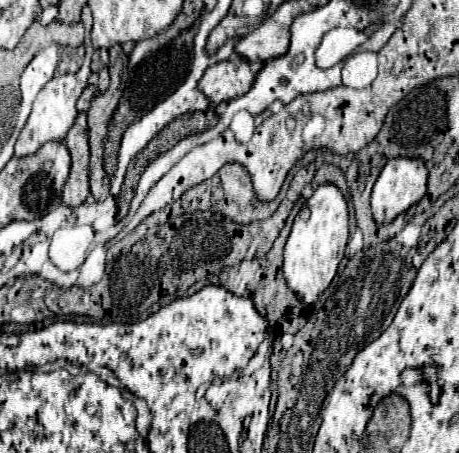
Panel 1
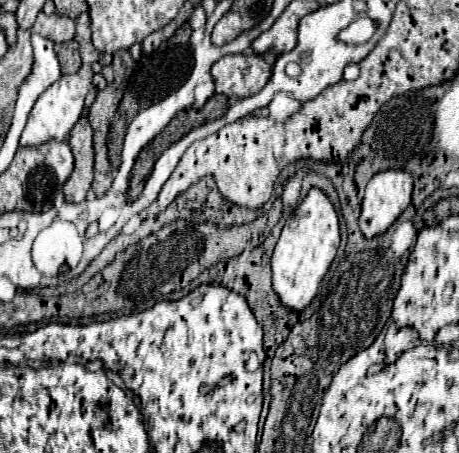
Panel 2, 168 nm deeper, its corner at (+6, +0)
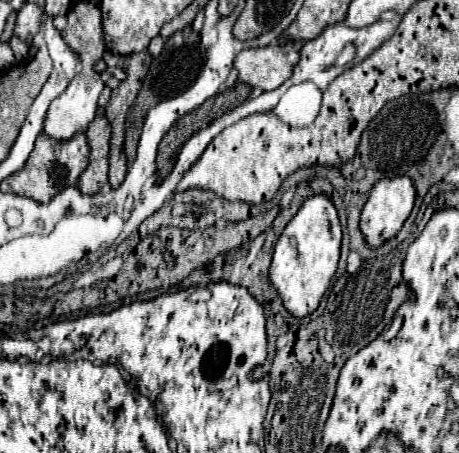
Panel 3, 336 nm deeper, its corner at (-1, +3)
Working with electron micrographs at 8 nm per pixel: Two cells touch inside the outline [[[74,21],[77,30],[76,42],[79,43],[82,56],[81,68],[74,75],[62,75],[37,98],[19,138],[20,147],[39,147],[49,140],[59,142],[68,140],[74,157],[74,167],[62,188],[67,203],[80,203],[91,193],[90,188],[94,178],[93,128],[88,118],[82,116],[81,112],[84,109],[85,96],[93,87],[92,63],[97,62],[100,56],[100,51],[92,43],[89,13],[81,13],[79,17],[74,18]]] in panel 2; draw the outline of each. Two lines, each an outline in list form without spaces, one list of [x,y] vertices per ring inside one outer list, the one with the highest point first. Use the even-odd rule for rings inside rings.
[[[88,12],[81,13],[79,17],[74,18],[76,24],[76,42],[79,43],[81,50],[82,65],[79,71],[74,75],[62,75],[55,83],[51,84],[44,93],[41,94],[35,106],[31,110],[27,123],[23,128],[22,134],[19,138],[20,147],[39,147],[49,140],[63,141],[70,135],[75,123],[81,117],[83,112],[85,96],[88,94],[92,86],[92,78],[94,72],[92,71],[92,63],[97,62],[100,56],[98,51],[92,43],[92,34],[90,28],[90,17]]]
[[[82,116],[68,135],[74,157],[74,167],[62,191],[67,203],[80,203],[91,193],[94,178],[93,128],[87,117]]]

